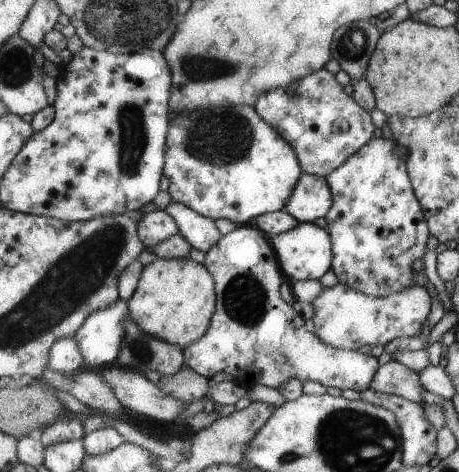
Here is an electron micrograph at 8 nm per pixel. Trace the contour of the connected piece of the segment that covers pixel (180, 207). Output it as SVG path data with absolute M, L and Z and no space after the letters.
M173 200L166 210L176 219L180 233L190 241L194 249L207 253L223 237L213 218L200 214L187 204Z

